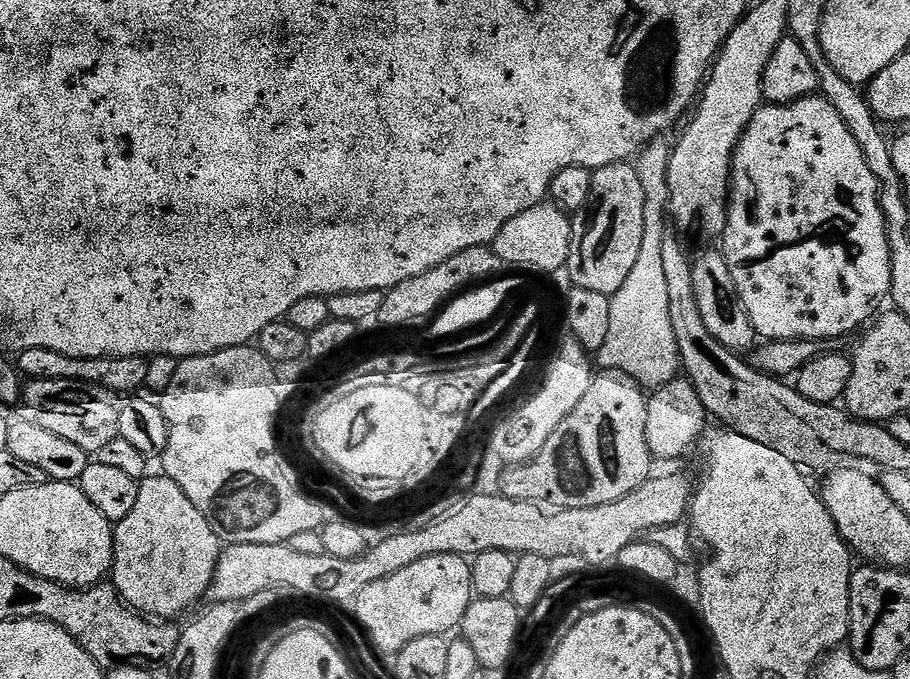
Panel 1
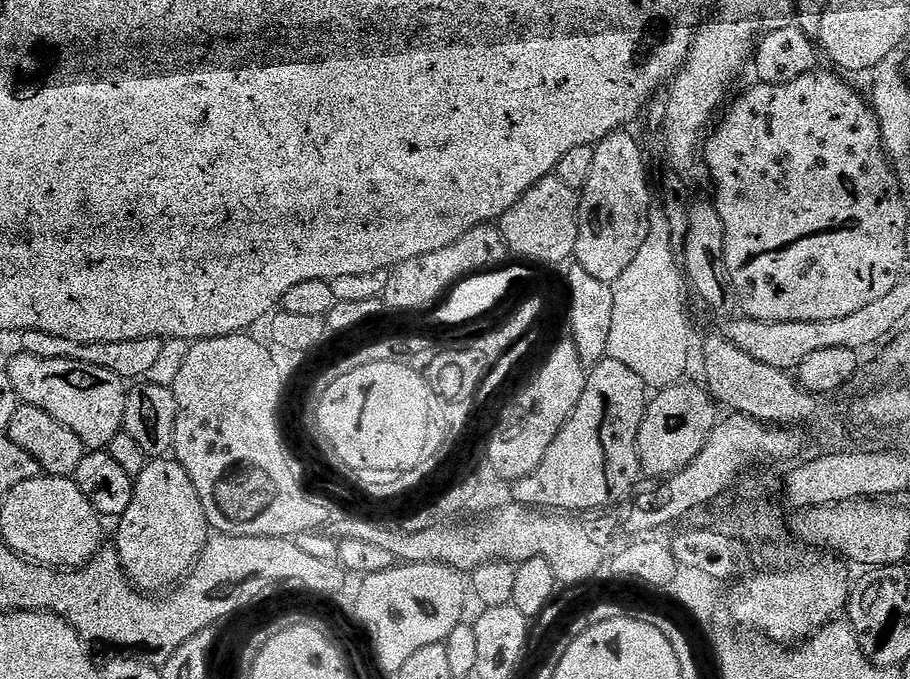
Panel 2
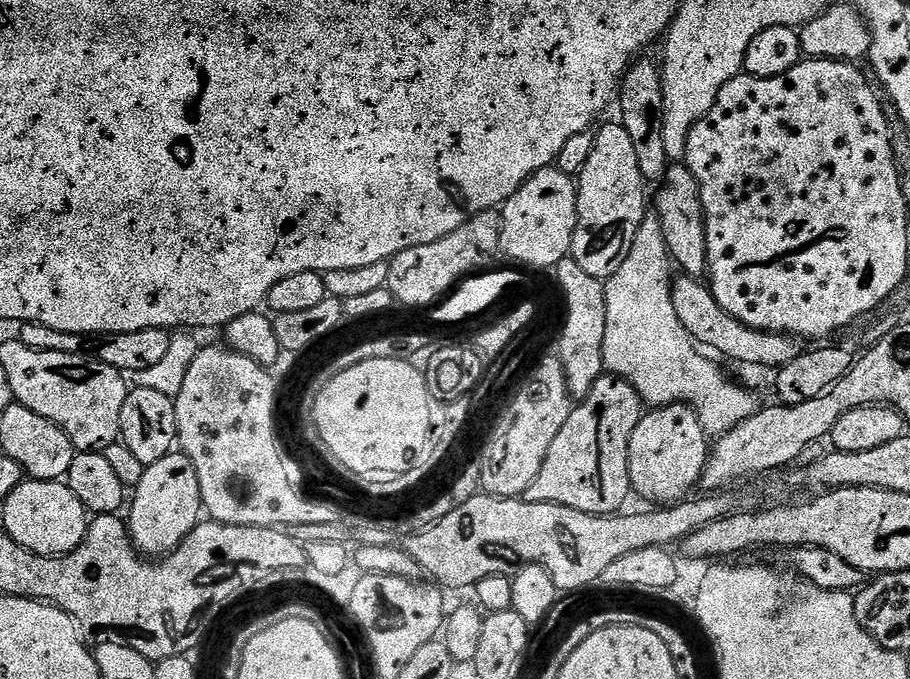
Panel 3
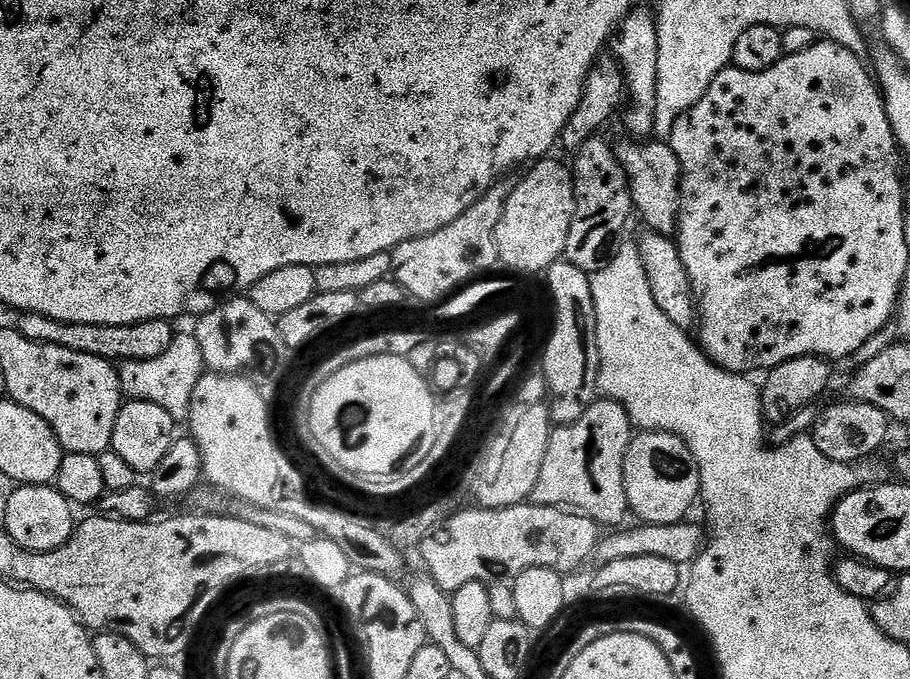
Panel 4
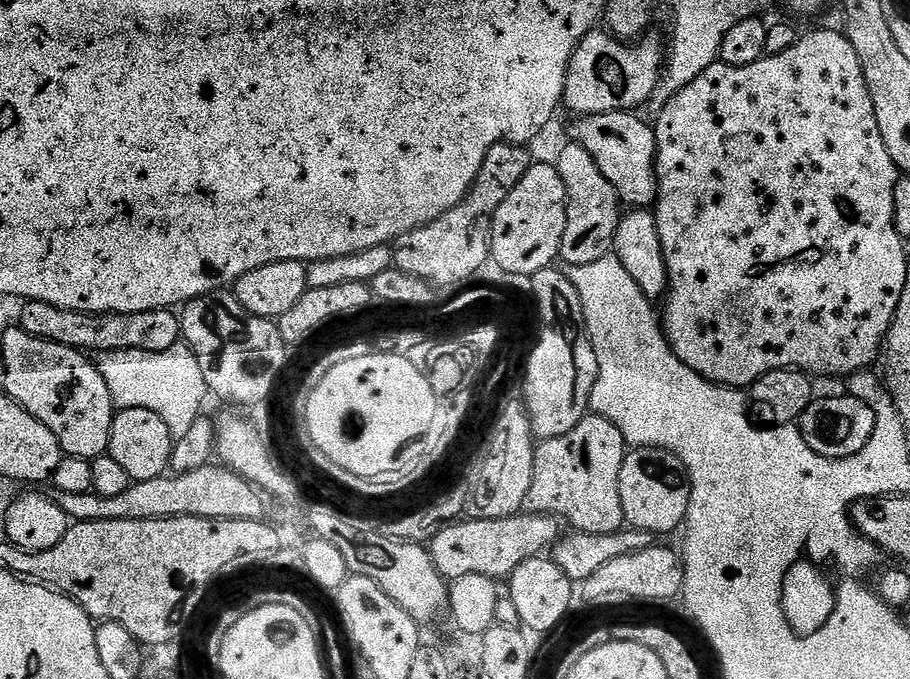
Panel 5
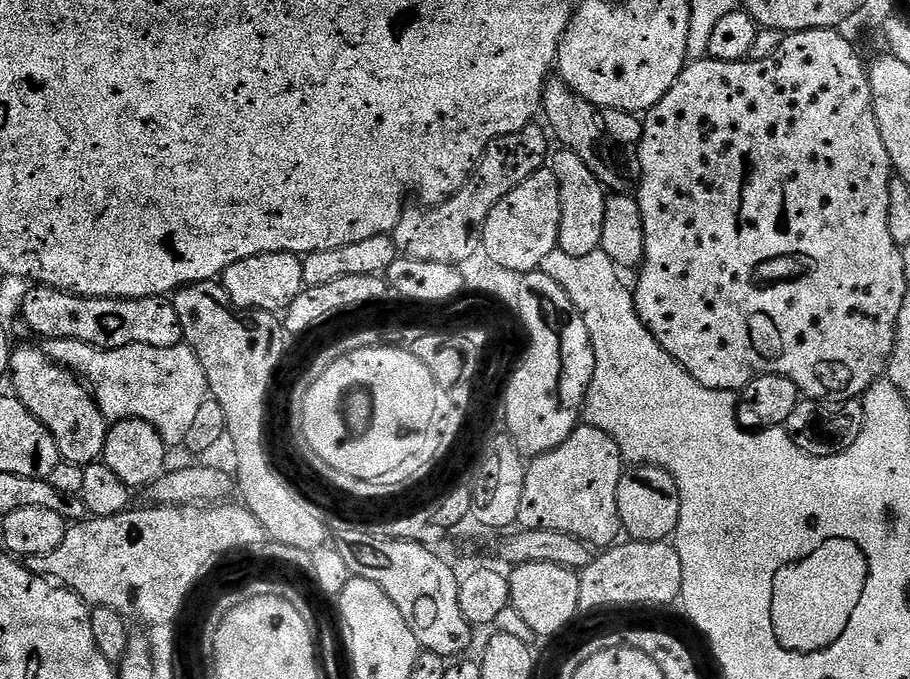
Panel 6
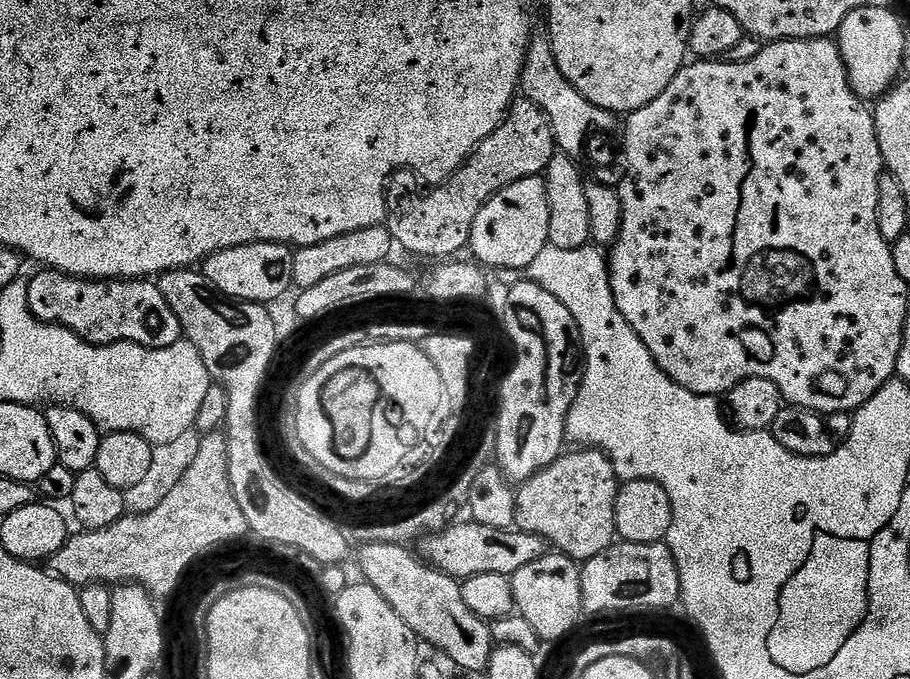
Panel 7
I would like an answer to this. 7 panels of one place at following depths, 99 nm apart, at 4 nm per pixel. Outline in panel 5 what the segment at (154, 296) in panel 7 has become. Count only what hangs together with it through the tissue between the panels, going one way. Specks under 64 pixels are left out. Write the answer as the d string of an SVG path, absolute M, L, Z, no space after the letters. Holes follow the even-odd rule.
M29 300L23 307L18 326L26 330L26 334L34 334L34 338L78 348L85 354L117 352L118 350L161 352L170 350L182 340L180 316L167 308L142 310L138 314L110 314L109 312L62 310L58 306L50 306L50 302Z

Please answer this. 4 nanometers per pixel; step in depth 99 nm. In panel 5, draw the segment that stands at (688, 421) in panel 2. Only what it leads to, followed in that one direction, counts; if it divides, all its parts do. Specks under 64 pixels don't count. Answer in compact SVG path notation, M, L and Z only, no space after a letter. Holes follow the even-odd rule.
M632 448L622 462L618 490L622 494L627 527L646 530L656 536L672 532L675 528L677 531L683 525L692 493L684 464L665 448Z

